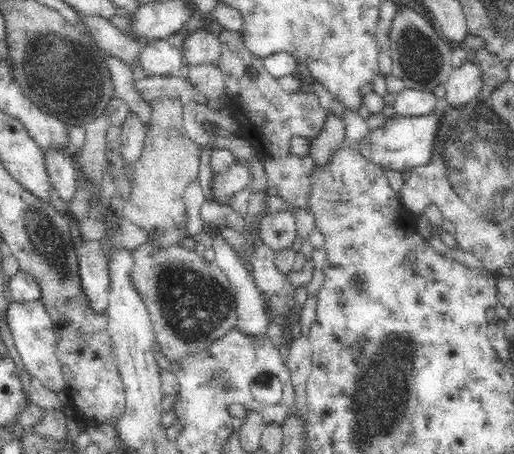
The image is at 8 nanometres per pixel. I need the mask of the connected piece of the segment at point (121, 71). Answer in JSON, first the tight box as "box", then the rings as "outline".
{"box":[105,58,149,123],"outline":[[[108,58],[105,63],[108,65],[111,76],[113,77],[113,86],[115,96],[124,99],[128,103],[130,110],[136,110],[140,114],[141,120],[145,123],[149,118],[149,103],[141,101],[135,97],[131,84],[135,75],[125,67],[125,63],[117,58]]]}

